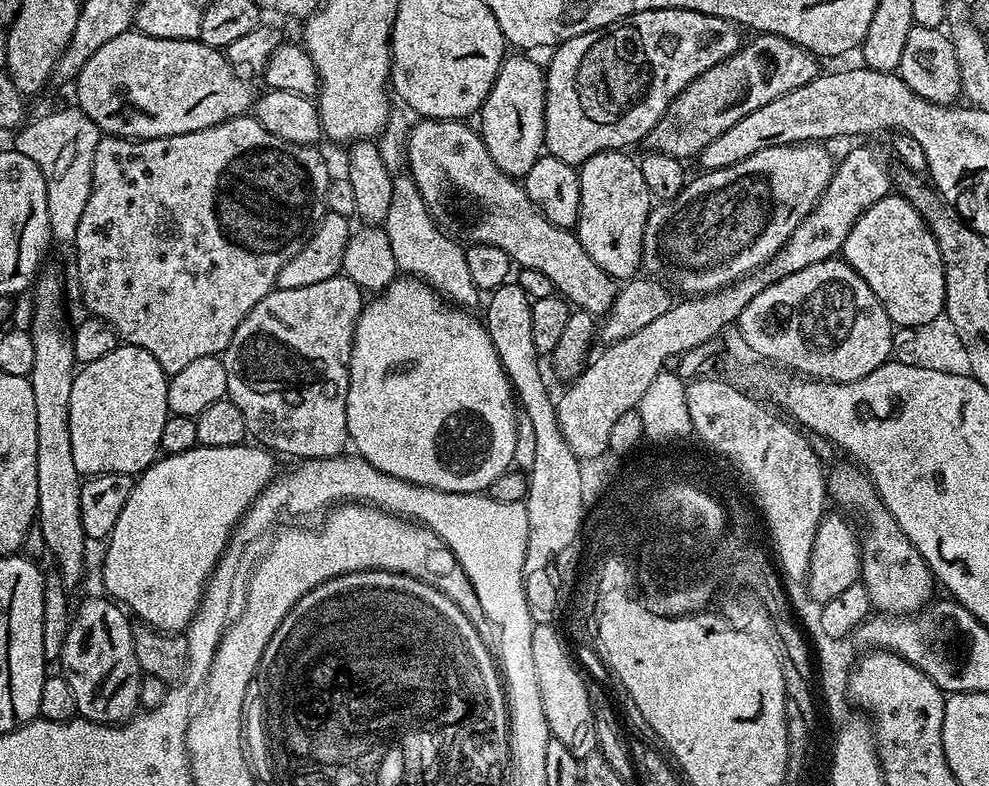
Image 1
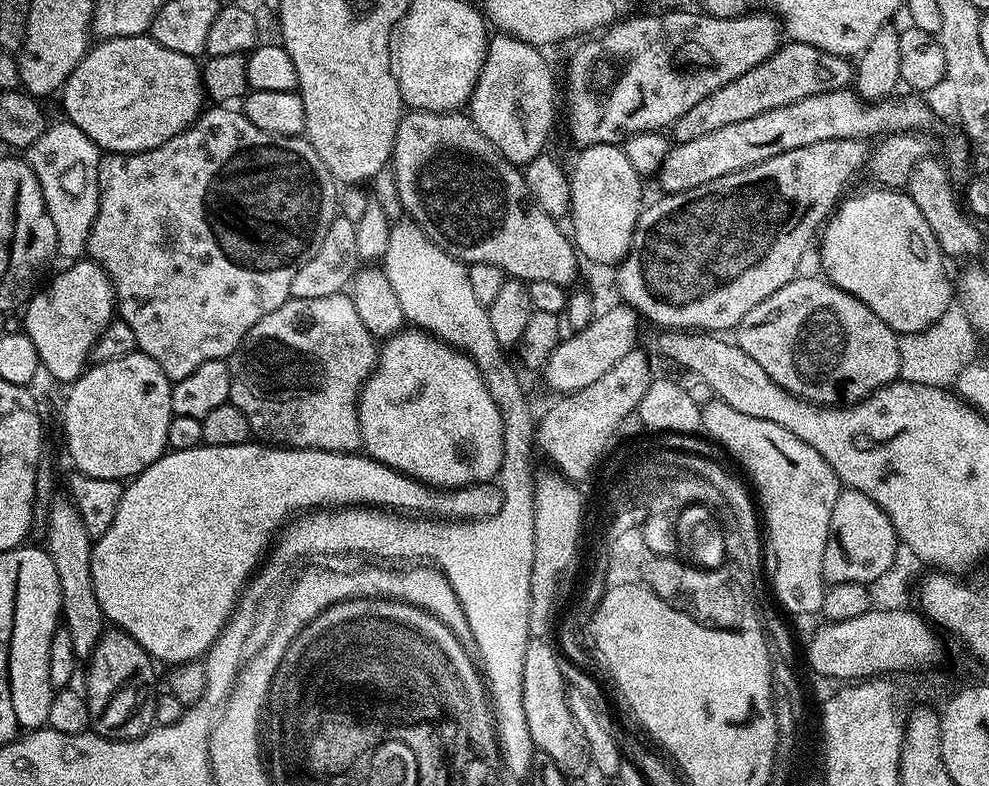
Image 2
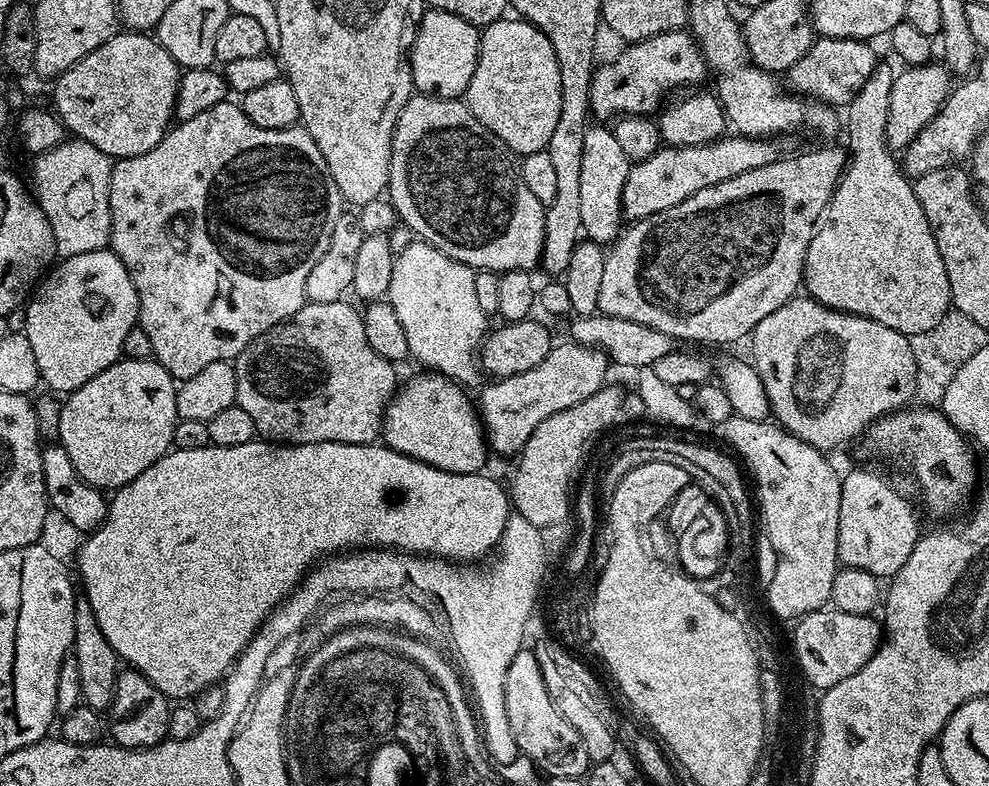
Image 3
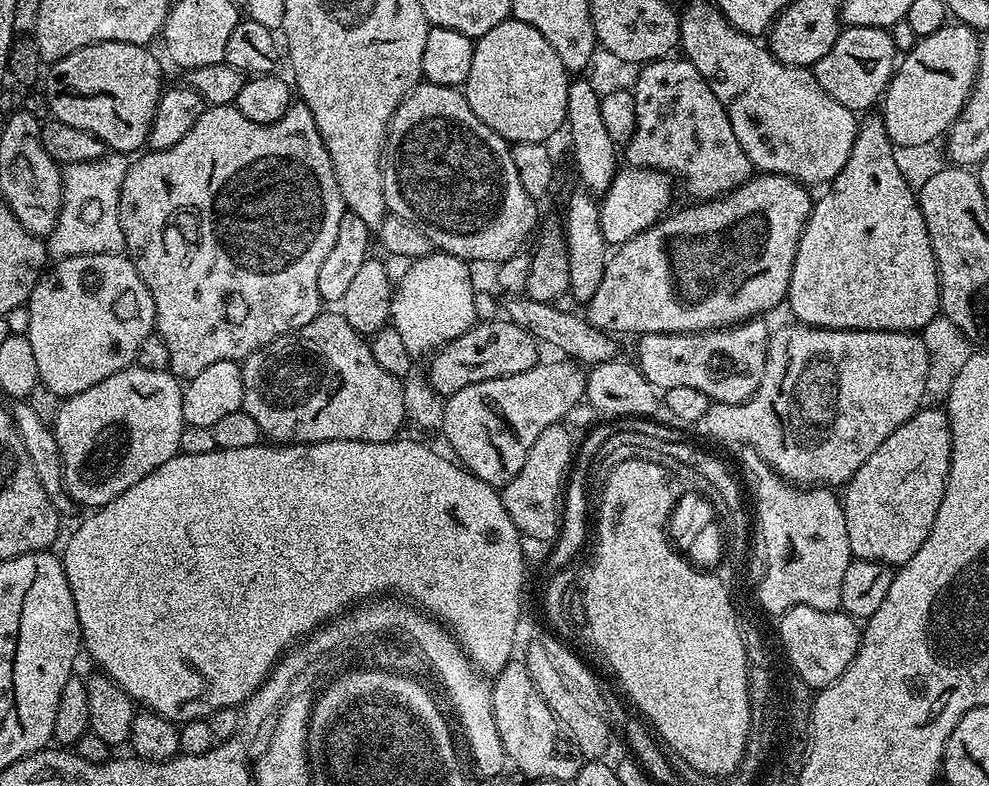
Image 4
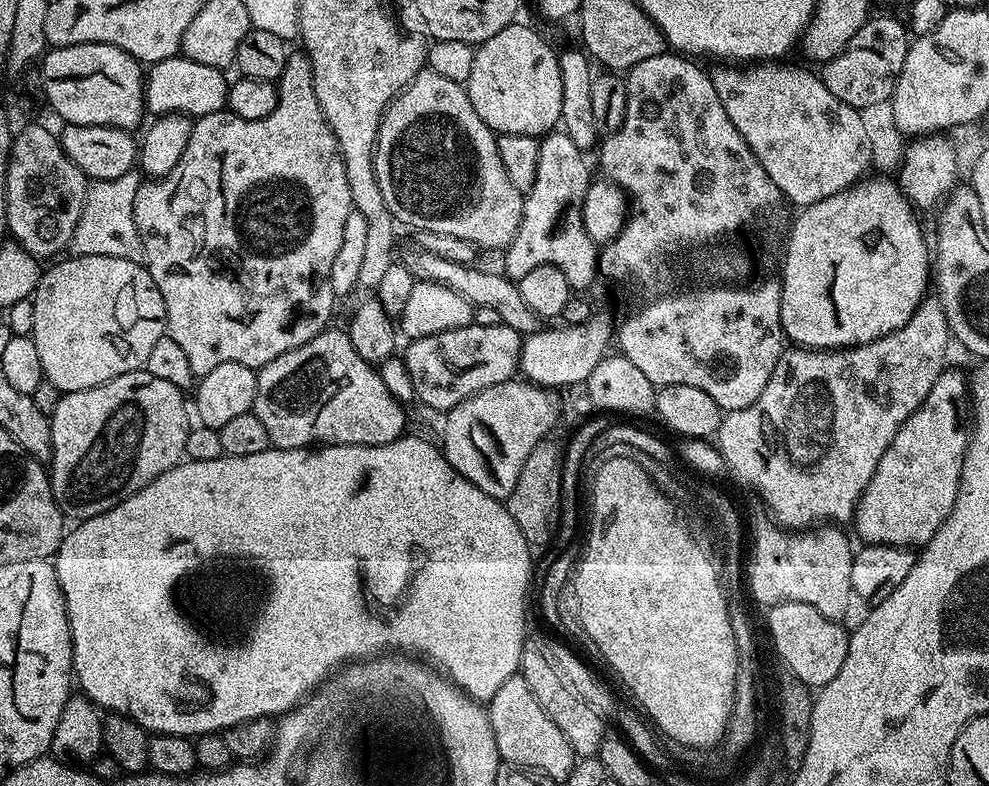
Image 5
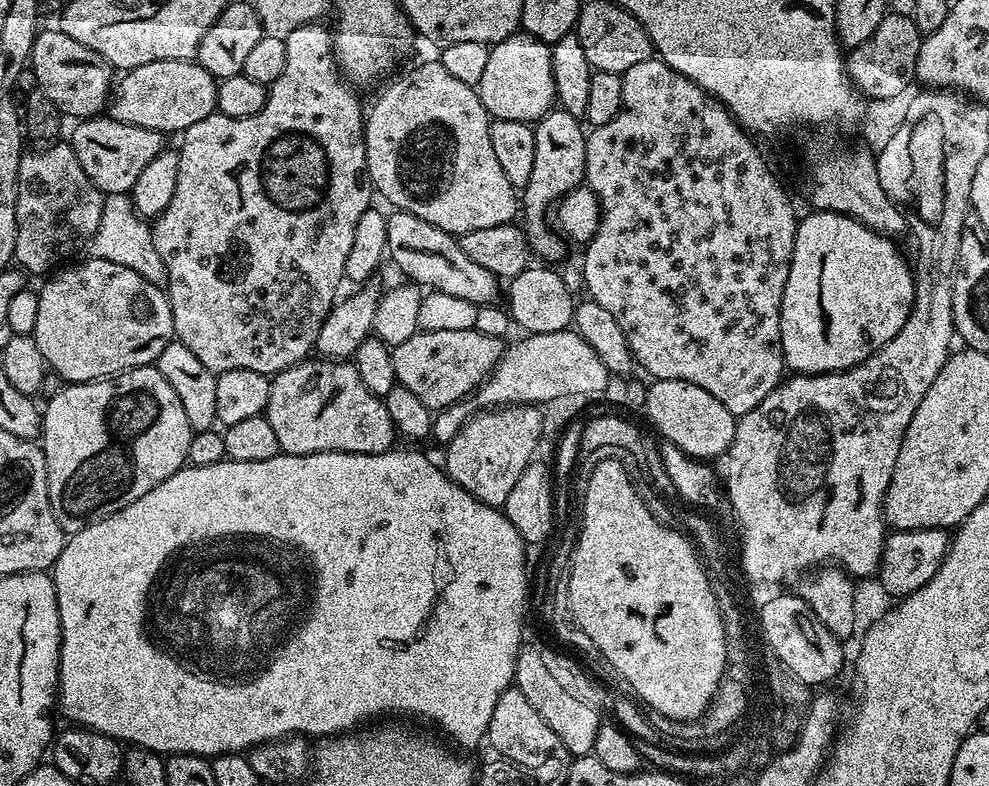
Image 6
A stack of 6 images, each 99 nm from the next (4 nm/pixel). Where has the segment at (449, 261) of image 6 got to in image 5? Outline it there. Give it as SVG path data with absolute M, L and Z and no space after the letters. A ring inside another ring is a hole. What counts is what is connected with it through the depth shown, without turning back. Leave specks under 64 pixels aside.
M412 246L405 256L402 256L402 263L405 264L417 280L429 280L435 284L446 286L462 298L466 298L477 309L489 308L498 310L500 323L518 330L522 334L531 334L541 327L541 317L534 314L534 310L526 304L526 298L522 298L519 283L509 280L507 276L496 272L479 272L479 267L448 262L446 258L438 258L438 254L430 254L426 249L419 246Z

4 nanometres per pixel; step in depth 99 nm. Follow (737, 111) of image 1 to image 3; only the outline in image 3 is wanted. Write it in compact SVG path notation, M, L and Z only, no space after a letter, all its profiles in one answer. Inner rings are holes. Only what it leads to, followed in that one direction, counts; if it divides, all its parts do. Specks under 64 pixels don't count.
M820 36L813 39L810 50L798 58L798 62L786 73L787 87L793 93L829 106L847 106L849 102L866 86L866 78L874 74L878 66L876 52L867 40L850 38L830 38Z

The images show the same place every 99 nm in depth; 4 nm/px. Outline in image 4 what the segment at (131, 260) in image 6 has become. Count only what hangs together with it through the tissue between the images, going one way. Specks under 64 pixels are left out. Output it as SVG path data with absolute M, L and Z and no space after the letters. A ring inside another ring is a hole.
M105 154L94 162L78 162L67 165L63 169L63 192L60 216L57 218L56 228L47 237L48 251L53 257L89 256L90 254L120 254L125 251L124 231L120 221L120 201L124 173L130 163L124 154Z

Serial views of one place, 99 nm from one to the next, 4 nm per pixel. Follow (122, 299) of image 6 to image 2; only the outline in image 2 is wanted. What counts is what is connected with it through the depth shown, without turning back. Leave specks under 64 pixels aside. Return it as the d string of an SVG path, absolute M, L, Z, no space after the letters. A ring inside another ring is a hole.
M81 258L71 261L64 267L68 268L62 269L48 285L45 283L28 301L22 312L22 331L30 338L30 342L34 342L34 350L38 350L41 369L45 373L48 371L54 379L61 380L64 386L68 386L89 367L92 347L112 323L118 305L112 291L112 280L104 273L101 264L94 263L91 258Z

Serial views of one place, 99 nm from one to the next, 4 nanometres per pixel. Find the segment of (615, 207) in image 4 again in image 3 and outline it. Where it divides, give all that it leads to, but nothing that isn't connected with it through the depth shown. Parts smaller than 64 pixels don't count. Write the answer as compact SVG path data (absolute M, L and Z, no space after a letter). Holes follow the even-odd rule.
M725 134L719 140L698 146L662 146L650 158L637 160L629 167L626 186L622 190L623 215L632 222L644 220L650 214L658 214L662 210L670 210L670 206L678 206L678 202L686 202L690 194L706 190L706 186L726 182L726 178L746 174L746 170L781 159L782 152L772 144L775 143L768 138Z

